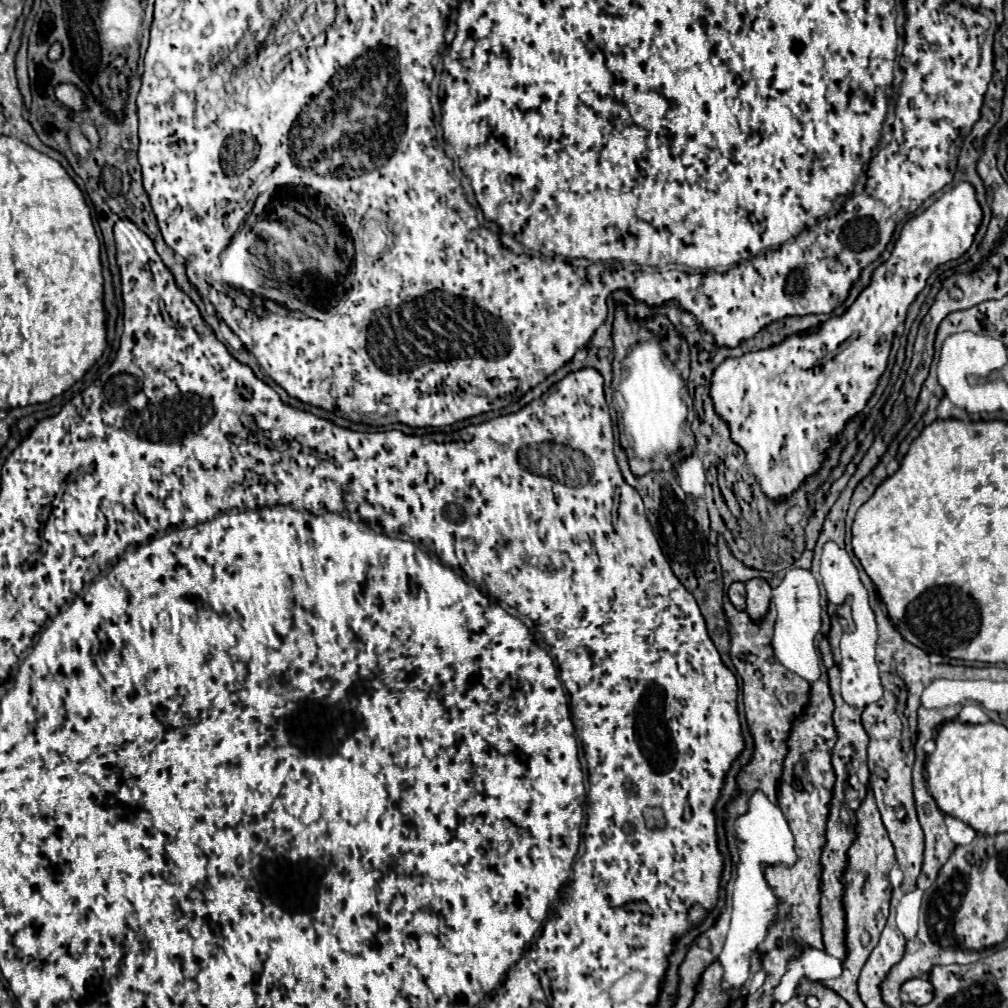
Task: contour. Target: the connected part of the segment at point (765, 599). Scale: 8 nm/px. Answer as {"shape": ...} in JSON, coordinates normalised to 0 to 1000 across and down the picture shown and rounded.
{"shape":[[[748,572],[738,578],[740,582],[740,606],[746,608],[746,614],[752,616],[762,608],[762,600],[766,594],[766,584],[756,572]]]}

